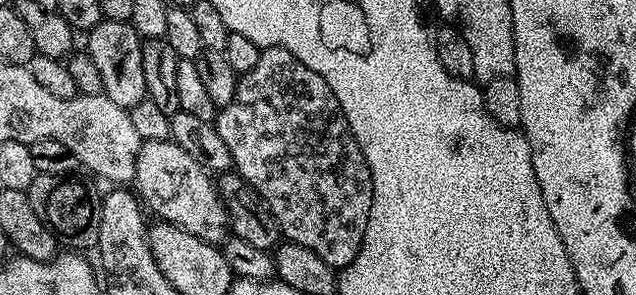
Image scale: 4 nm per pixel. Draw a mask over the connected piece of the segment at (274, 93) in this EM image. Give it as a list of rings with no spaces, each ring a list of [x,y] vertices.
[[[265,47],[260,52],[258,65],[254,65],[254,69],[250,69],[246,74],[237,78],[234,101],[230,105],[219,108],[214,120],[214,125],[218,129],[218,137],[222,137],[226,149],[230,149],[235,174],[241,175],[255,189],[261,204],[270,216],[271,222],[280,226],[281,236],[289,243],[306,245],[306,249],[314,249],[314,253],[318,253],[318,257],[322,257],[322,261],[326,261],[326,265],[330,265],[333,269],[346,268],[354,261],[354,257],[362,245],[362,237],[366,233],[366,221],[370,217],[370,205],[372,204],[370,169],[362,157],[360,144],[354,141],[351,131],[341,122],[343,118],[344,114],[330,89],[330,85],[326,85],[326,81],[322,81],[322,77],[318,77],[318,73],[314,73],[314,69],[306,69],[306,65],[302,65],[302,61],[298,61],[298,57],[294,57],[294,53],[290,53],[286,49]]]

